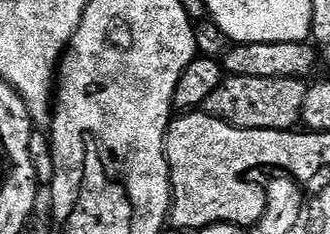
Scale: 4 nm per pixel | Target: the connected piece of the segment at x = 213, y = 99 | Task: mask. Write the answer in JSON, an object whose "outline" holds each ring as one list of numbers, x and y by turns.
{"outline":[[227,77,208,96,204,110,216,120,241,130,292,130,302,121,307,83,300,78]]}

